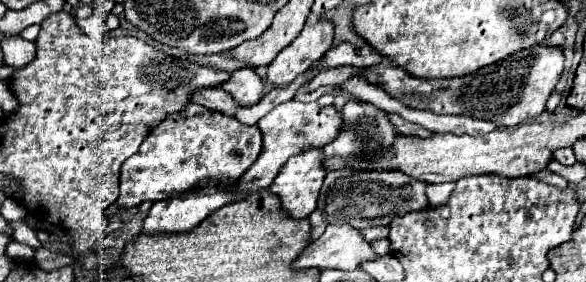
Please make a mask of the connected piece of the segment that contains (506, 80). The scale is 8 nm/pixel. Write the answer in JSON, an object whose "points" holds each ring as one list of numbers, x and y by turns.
{"points":[[534,45,520,53,512,53,496,65,488,65,476,73,454,77,454,79,420,79,406,73,402,67,368,67,366,81,382,85,392,97,414,109,428,109,432,113,452,113,466,115,476,119,486,119,498,127,516,127,526,119,538,117,546,109,550,93,556,89,556,83,564,69,564,53,560,47]]}

